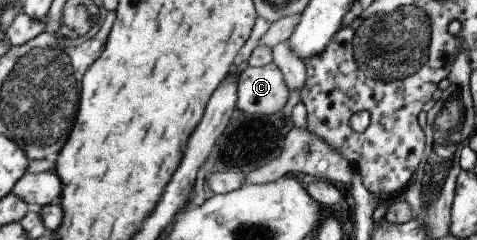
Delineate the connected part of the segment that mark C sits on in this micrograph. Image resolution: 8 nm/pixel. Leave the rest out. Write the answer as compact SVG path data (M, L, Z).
M268 63L240 72L235 96L236 110L245 114L274 114L285 106L288 92L277 66Z

